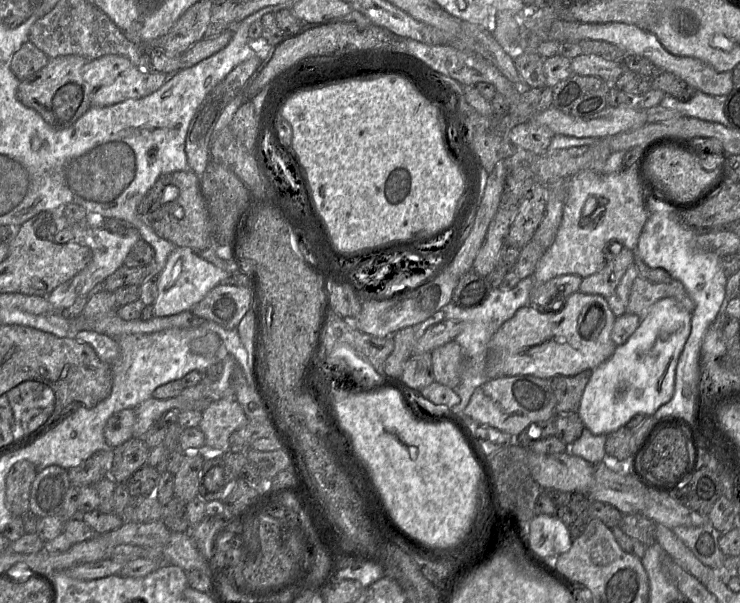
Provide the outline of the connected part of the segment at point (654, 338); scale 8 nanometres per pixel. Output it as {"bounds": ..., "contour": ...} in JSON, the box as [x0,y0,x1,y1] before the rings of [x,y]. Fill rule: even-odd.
{"bounds":[578,298,691,435],"contour":[[[674,298],[657,301],[638,328],[613,355],[592,370],[583,392],[578,416],[594,435],[618,430],[637,414],[653,415],[674,393],[675,369],[690,334],[691,313]]]}

